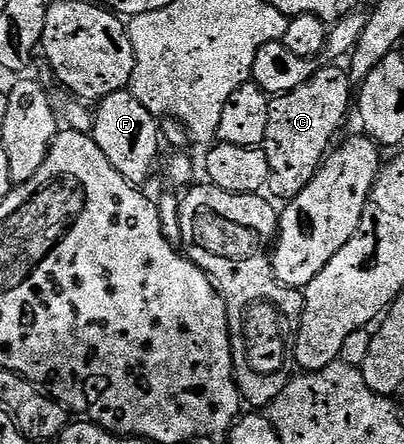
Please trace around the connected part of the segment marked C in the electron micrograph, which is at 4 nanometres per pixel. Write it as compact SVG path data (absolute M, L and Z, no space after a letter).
M319 68L308 83L296 87L296 91L281 94L273 102L270 110L270 135L269 144L274 144L274 153L269 154L270 172L272 174L273 188L278 188L286 196L286 199L299 197L308 187L308 183L318 173L318 167L322 164L331 148L330 140L338 133L338 128L342 125L342 120L346 117L346 112L352 109L352 85L351 74L342 69L322 69Z

